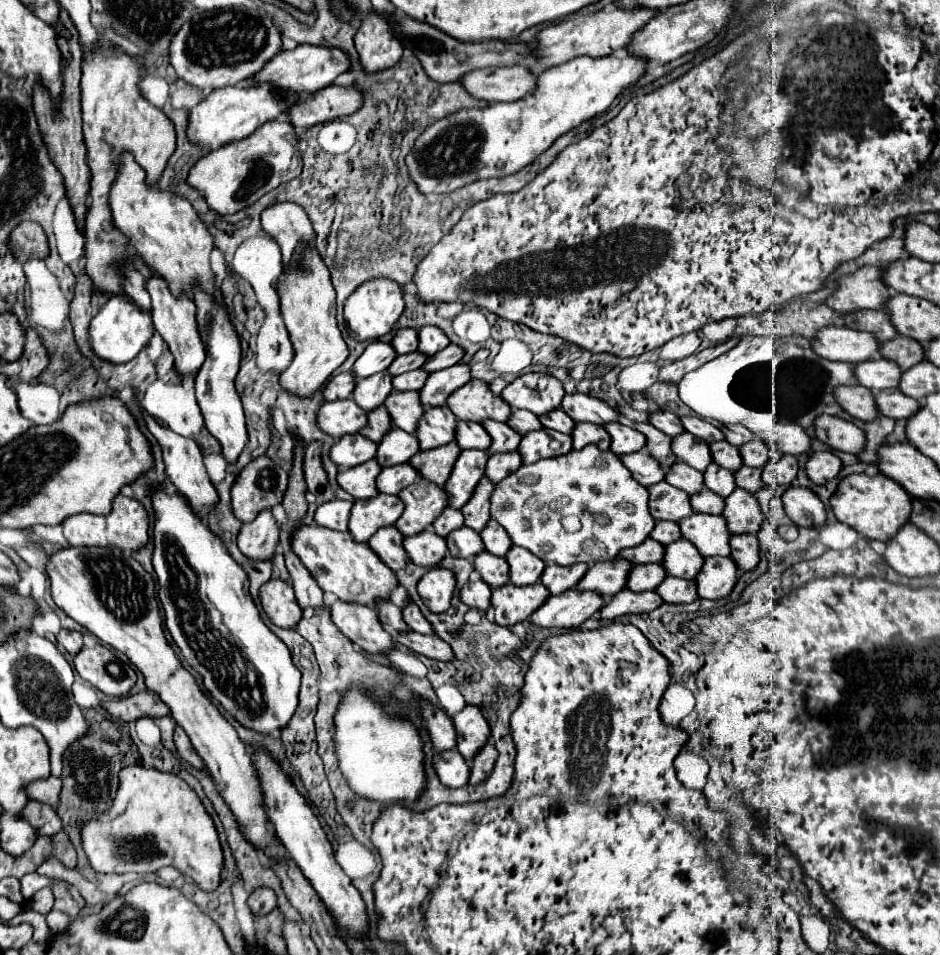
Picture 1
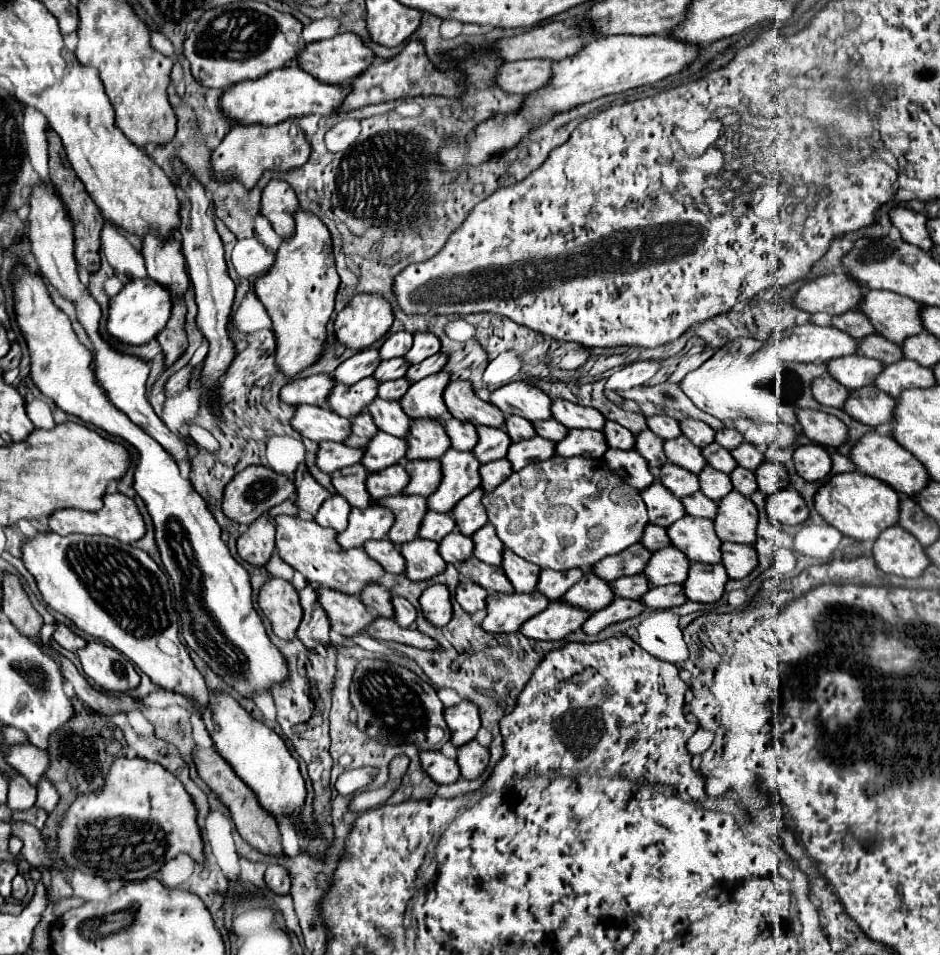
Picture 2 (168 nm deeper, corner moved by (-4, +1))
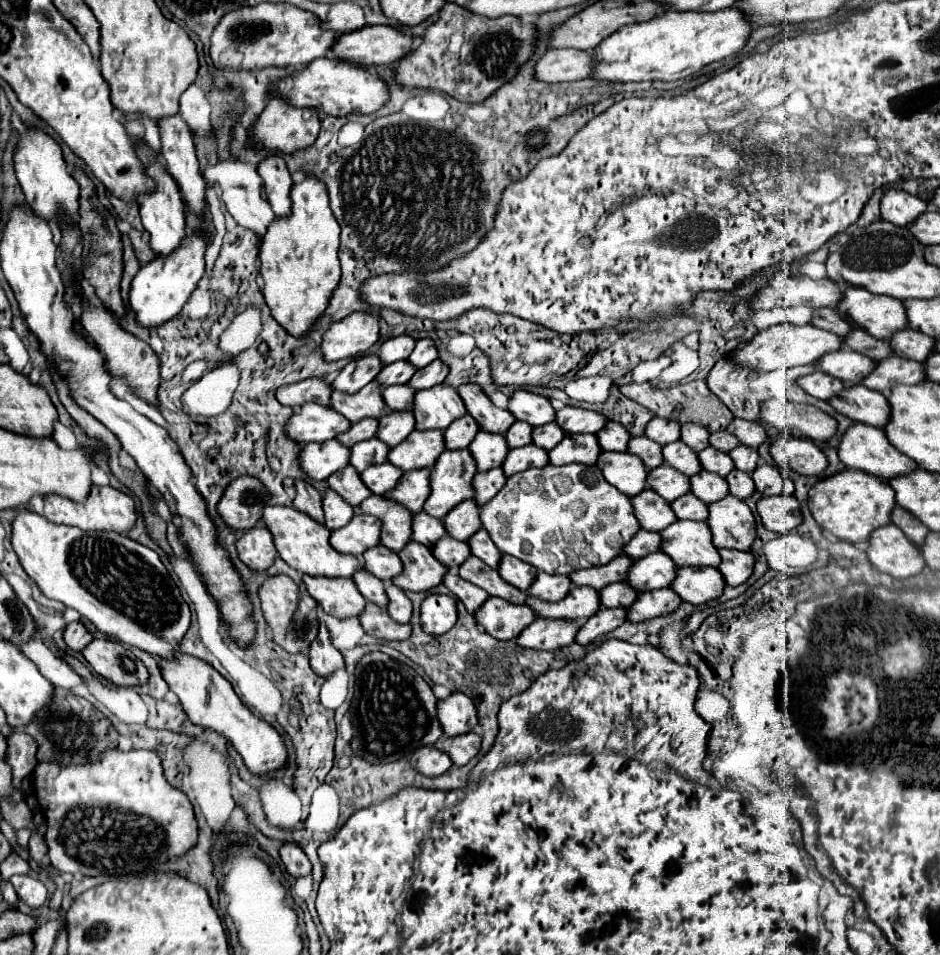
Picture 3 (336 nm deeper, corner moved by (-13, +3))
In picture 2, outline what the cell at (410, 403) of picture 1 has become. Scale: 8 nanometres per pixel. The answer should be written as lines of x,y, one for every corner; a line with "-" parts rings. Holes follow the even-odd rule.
377,397
369,405
369,413
381,431
395,437
407,437
411,419
407,417
407,413
403,413
403,407
399,405
399,401
383,401

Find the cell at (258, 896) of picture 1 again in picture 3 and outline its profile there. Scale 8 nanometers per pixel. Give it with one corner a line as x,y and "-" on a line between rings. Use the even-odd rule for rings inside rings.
284,843
282,849
280,849
280,857
282,857
284,865
286,865
286,871
292,877
310,875
312,865
310,865
308,857
304,855
304,851
302,851
302,847
298,843

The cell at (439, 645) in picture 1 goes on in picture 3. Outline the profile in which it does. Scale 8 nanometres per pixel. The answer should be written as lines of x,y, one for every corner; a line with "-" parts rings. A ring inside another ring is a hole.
366,603
364,611
360,613
360,623
364,627
364,631
376,639
382,641
402,641
410,637
410,625
402,625
396,623
394,619
390,619
390,615
386,613
386,609
374,605
374,603

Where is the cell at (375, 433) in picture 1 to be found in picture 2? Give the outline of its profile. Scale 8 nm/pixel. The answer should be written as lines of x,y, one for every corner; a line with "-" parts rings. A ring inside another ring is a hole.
363,411
363,413
359,413
359,415
353,417
353,433
351,433
351,437
349,437
345,443
351,445
351,447
361,447
361,449
365,449
367,441
371,441
371,437
373,437
375,433
377,433
375,423
371,421
369,413

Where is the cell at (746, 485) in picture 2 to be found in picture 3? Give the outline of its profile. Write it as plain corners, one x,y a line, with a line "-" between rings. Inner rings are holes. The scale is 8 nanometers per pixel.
734,469
732,473
726,475
726,481
728,481
728,491
730,495
738,497
738,499
746,499
754,493
754,485
752,485
752,477
744,471
738,471

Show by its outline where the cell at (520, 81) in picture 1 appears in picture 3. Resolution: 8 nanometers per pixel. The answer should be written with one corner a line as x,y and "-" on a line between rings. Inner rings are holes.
550,49
536,63
536,77
546,83
580,81
594,75
594,59
588,51

